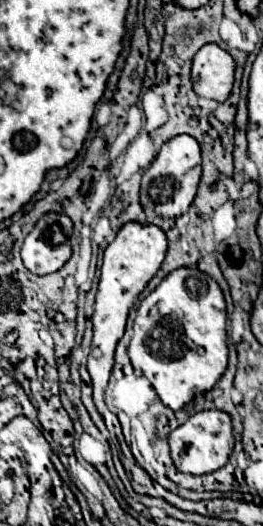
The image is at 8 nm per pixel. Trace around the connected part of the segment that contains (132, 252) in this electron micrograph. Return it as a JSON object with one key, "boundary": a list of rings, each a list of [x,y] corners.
{"boundary":[[[138,221],[126,223],[118,231],[116,239],[104,249],[102,275],[100,275],[98,293],[96,293],[96,307],[94,307],[94,315],[92,315],[94,341],[92,341],[92,351],[88,355],[88,371],[90,371],[90,377],[92,377],[96,409],[104,417],[108,417],[108,423],[114,423],[112,429],[114,429],[114,435],[116,435],[116,439],[120,443],[120,461],[126,465],[126,469],[130,469],[130,465],[134,465],[136,461],[134,461],[134,457],[130,453],[130,447],[126,445],[126,441],[122,437],[118,419],[112,415],[112,411],[104,403],[104,389],[106,389],[110,373],[112,373],[114,349],[116,349],[120,337],[124,335],[126,317],[128,317],[132,305],[136,303],[138,295],[142,293],[142,289],[148,285],[148,281],[160,269],[166,251],[168,251],[168,237],[166,237],[166,233],[160,227],[156,227],[156,225],[146,225],[146,223],[138,223]]]}

